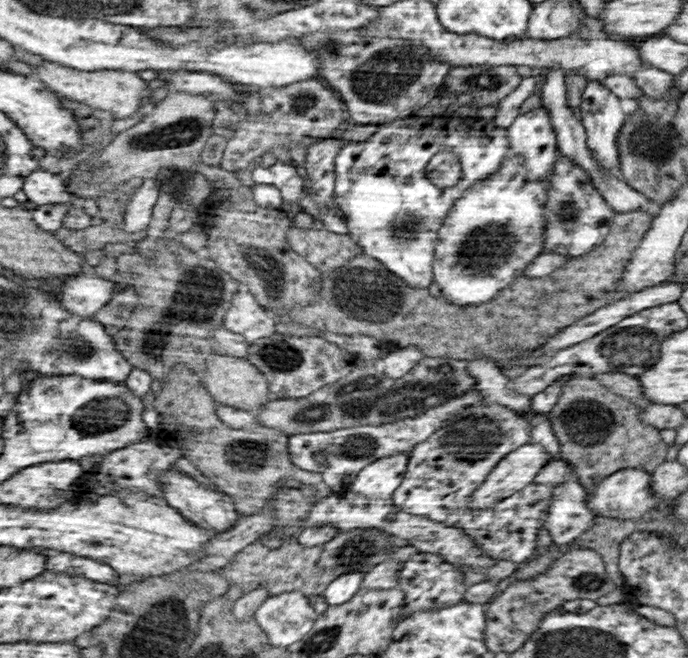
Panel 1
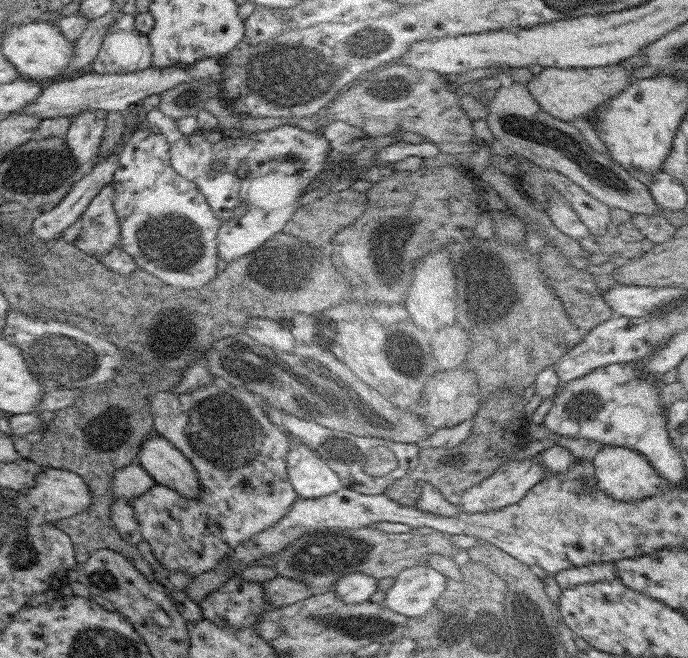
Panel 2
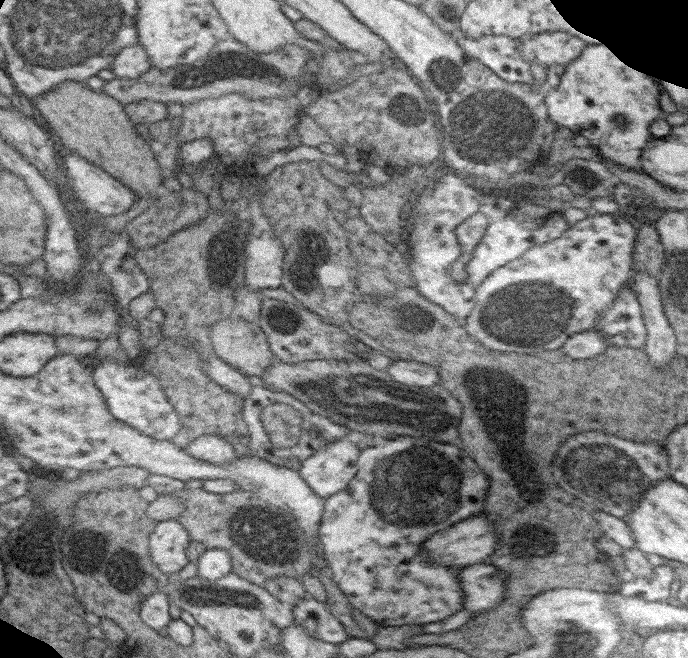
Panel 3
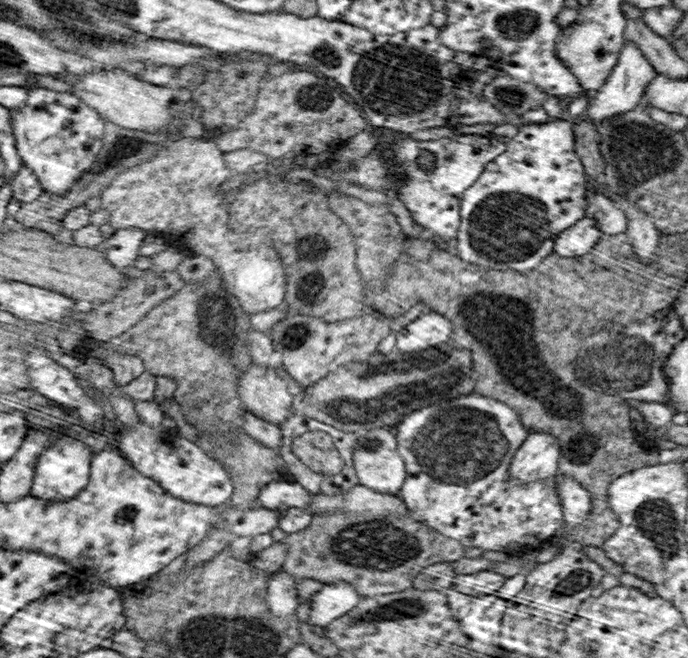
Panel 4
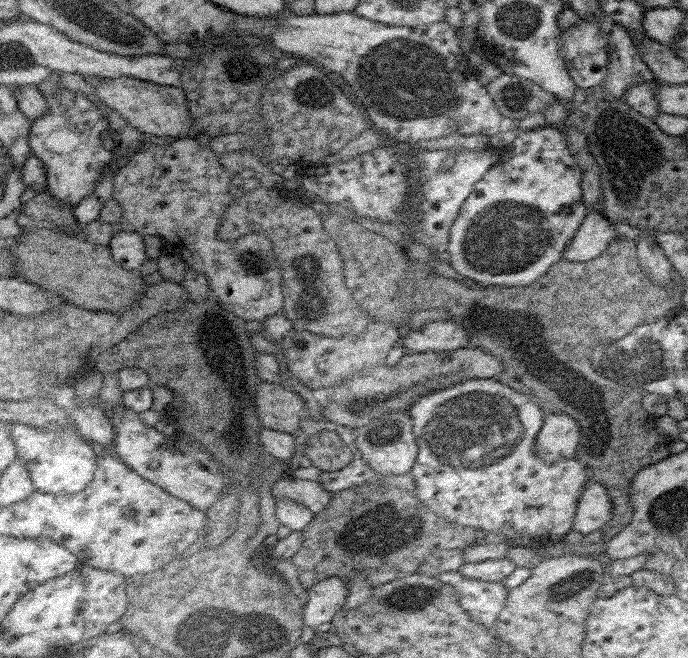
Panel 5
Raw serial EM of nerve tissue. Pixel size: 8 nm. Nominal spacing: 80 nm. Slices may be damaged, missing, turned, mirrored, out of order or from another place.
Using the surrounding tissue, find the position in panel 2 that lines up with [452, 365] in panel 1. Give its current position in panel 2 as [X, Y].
[231, 345]

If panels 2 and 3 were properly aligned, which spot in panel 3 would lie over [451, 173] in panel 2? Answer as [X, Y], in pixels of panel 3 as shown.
[298, 160]

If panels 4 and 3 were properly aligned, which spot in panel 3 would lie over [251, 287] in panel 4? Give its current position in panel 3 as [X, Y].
[259, 258]

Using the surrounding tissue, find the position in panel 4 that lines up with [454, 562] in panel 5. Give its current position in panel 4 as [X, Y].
[457, 573]

